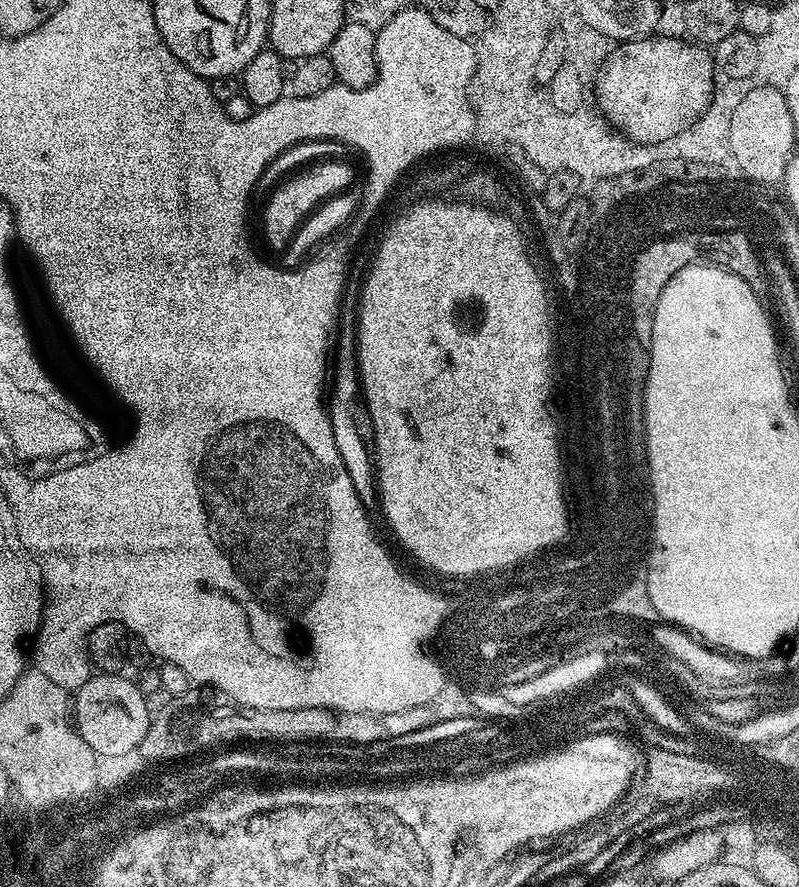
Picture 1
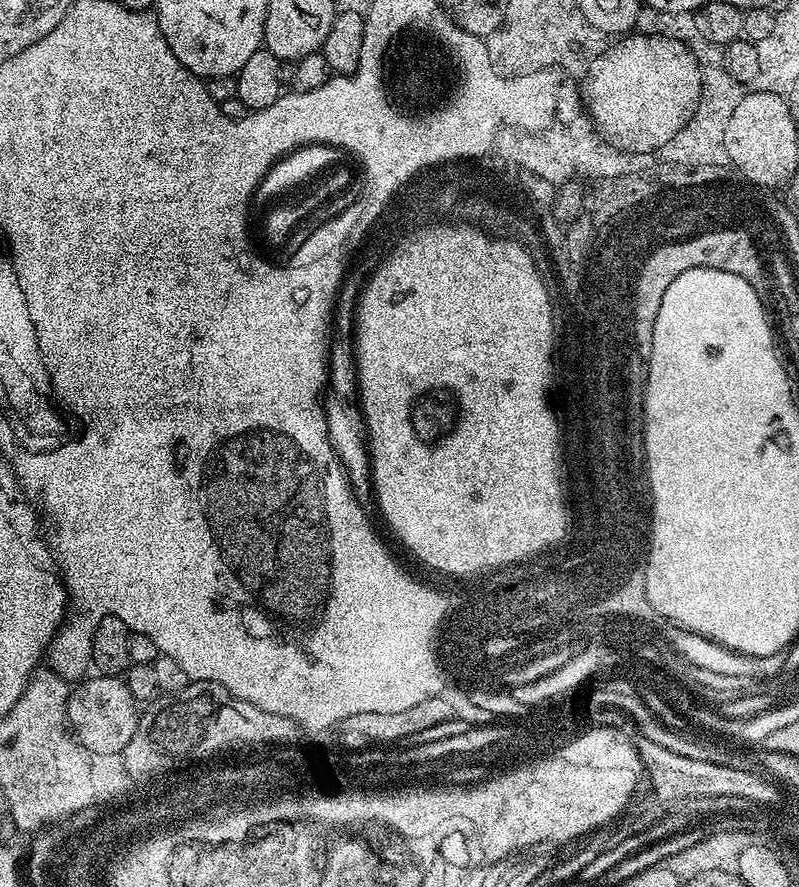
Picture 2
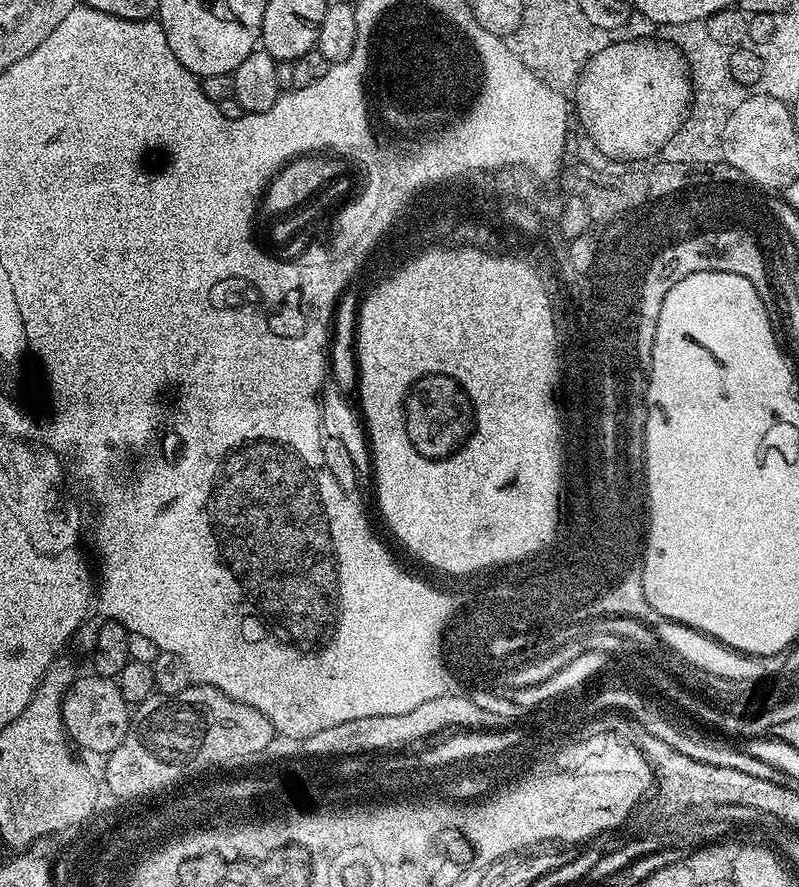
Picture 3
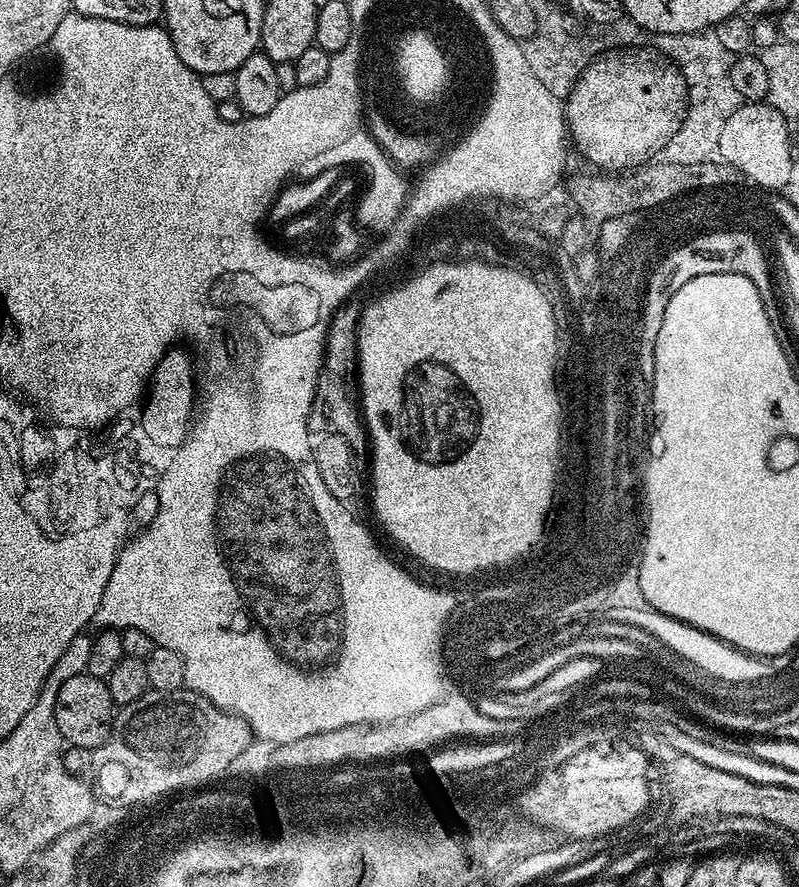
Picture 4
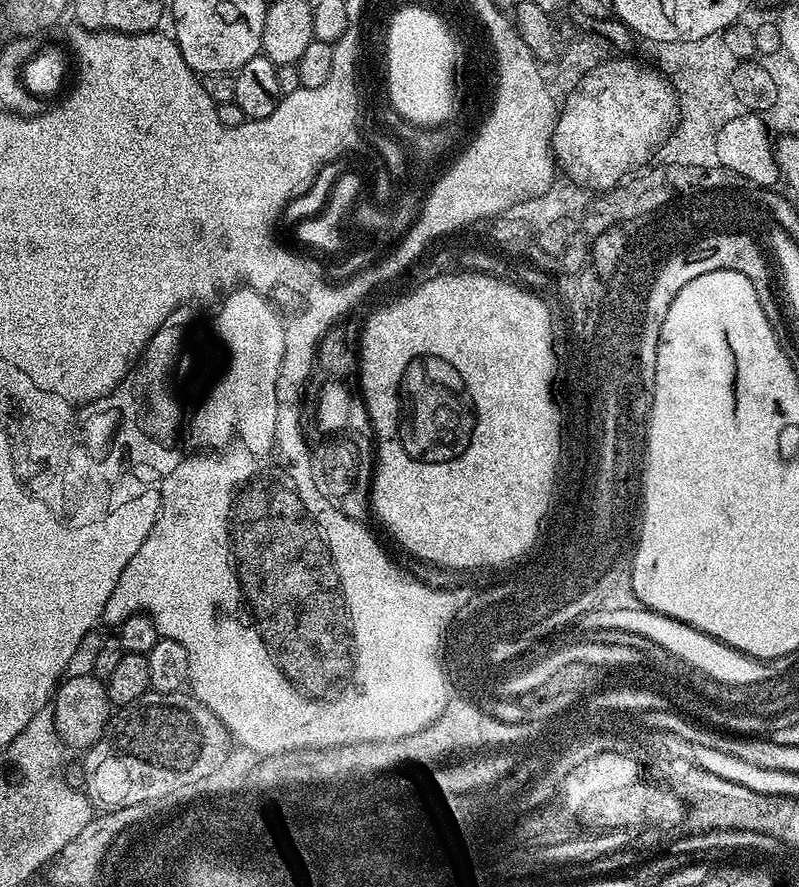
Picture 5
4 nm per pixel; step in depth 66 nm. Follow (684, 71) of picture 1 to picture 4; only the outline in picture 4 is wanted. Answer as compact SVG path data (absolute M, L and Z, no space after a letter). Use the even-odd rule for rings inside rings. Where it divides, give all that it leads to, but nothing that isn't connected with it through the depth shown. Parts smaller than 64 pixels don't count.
M648 46L627 47L596 56L580 84L571 90L571 108L567 111L571 116L576 139L597 163L619 166L639 162L655 152L656 148L660 148L660 145L668 140L668 136L675 132L683 107L688 104L688 99L684 97L683 85L683 74L675 63Z

